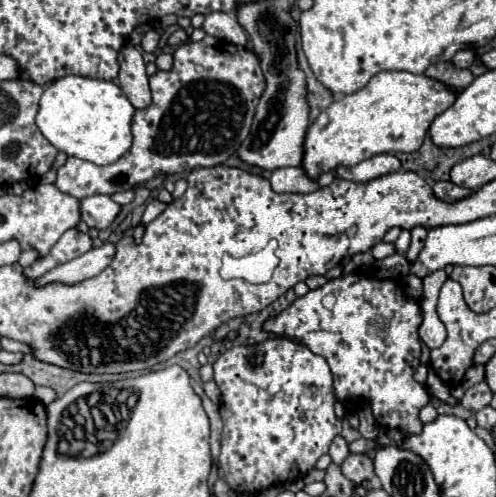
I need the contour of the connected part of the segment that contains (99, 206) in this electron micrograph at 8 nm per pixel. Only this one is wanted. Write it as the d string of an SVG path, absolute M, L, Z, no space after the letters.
M88 196L84 200L80 200L80 218L98 230L106 230L114 218L118 216L120 206L110 198L110 196Z

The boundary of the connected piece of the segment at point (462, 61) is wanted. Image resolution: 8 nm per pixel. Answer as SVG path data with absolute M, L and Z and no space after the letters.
M468 48L468 50L456 52L456 56L452 58L452 62L456 64L456 68L470 68L472 62L474 62L474 58L476 58L476 52L472 48Z

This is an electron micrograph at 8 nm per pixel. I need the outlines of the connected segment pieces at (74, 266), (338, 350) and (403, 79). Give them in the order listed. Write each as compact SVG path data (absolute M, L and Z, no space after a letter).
M104 242L102 246L96 246L96 248L88 250L86 254L46 272L44 276L40 276L36 280L36 284L40 286L40 284L48 284L52 280L64 282L64 284L78 284L80 280L98 276L104 268L108 268L110 262L114 260L114 254L116 254L116 246L112 242Z
M348 274L326 282L322 288L310 290L306 296L296 298L284 312L266 320L264 330L278 336L302 340L314 354L326 358L334 374L334 394L342 402L364 398L370 402L376 422L382 428L398 428L402 432L420 432L422 422L418 412L430 402L430 394L424 384L418 384L412 376L420 364L420 338L418 326L422 322L422 310L416 300L406 296L404 288L396 280L376 280L362 274Z
M404 70L378 72L362 90L334 100L308 128L302 168L316 180L322 172L332 172L340 164L352 166L384 152L416 152L432 120L448 110L458 94L450 86L424 74Z

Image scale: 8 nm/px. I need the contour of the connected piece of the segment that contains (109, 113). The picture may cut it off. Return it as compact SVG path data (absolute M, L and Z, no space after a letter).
M62 76L44 86L38 104L36 126L44 138L68 156L76 156L94 164L112 164L132 146L132 116L134 106L126 94L110 80L84 76Z

